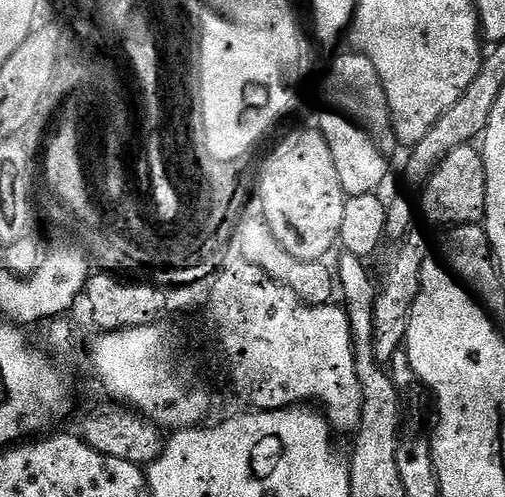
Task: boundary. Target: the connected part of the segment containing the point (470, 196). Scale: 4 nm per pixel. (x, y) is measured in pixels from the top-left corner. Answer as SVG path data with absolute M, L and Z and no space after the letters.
M465 144L452 150L452 154L440 162L421 192L421 215L423 212L432 223L445 226L481 225L486 218L486 167L481 151L474 144Z

